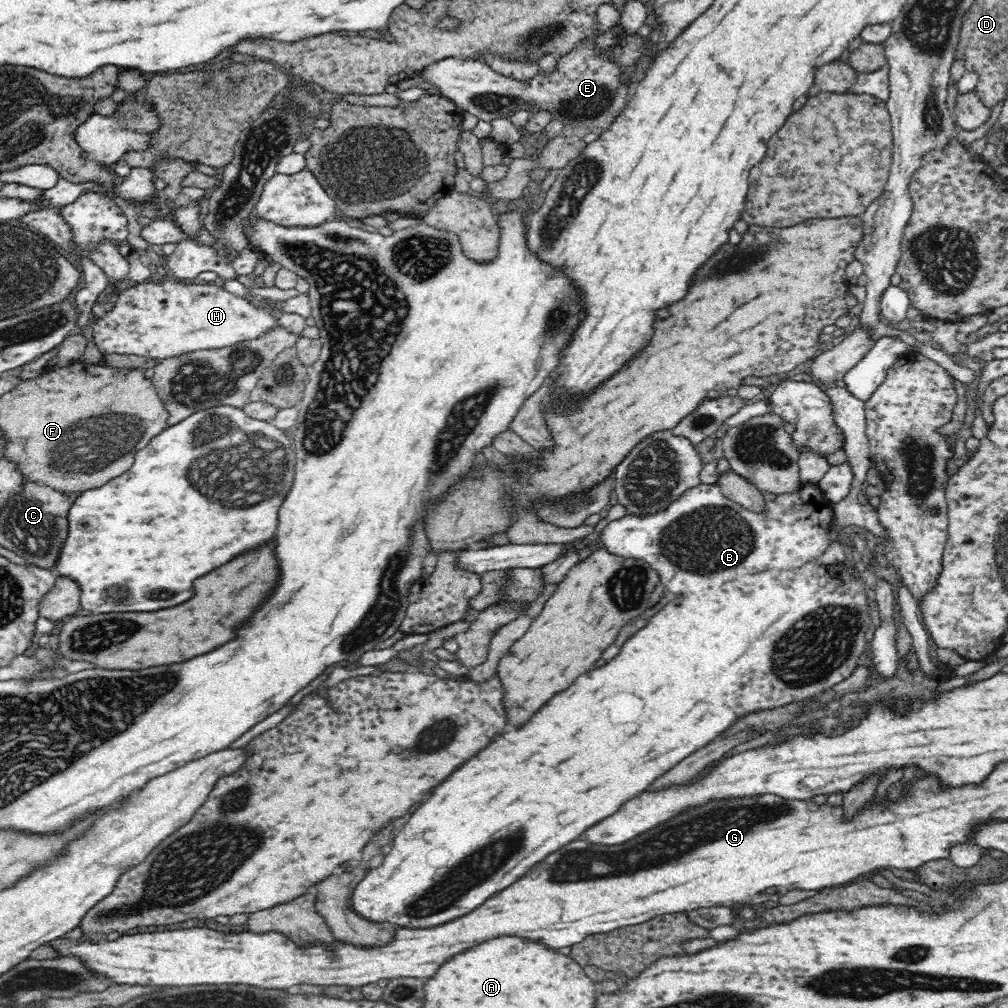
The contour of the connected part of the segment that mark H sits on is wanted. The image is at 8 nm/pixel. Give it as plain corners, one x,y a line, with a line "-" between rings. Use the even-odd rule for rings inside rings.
164,276
160,281
152,280
152,282
142,282
142,284
127,284
126,288
124,288
122,292
118,293
117,300
115,301
113,308
108,311
103,318
99,318
96,324
94,324
92,338
102,356
105,354
134,354
134,356
144,356
144,358
148,358
148,360
152,363
159,359
164,360
195,350
226,348
232,346
232,344
260,338
260,336
262,336
264,332
268,332
270,328
278,327
278,324
279,321
272,316
272,309
268,308
268,306
262,304
256,306
256,304
248,301
248,299
244,299
244,297
240,297
240,295
236,296
236,294
226,291
225,289
218,288
218,286
214,286
213,283
208,283
207,285
183,284
182,282
176,282
174,279

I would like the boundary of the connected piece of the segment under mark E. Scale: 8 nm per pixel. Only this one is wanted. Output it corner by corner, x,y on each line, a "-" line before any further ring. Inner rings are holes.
612,3
600,5
596,10
596,21
598,21
596,34
584,37
584,40
578,42
570,53
558,57
558,64
556,64
554,72
550,72
550,74
538,72
536,76
532,76
526,82
502,76
483,61
459,59
458,57
446,58
429,64
418,75
422,80
426,80
432,86
436,86
440,90
440,95
449,98
463,112
469,112
476,116
477,119
486,122
490,122
495,118
509,118
517,110
529,110
530,107
538,107
538,111
548,111
552,115
552,119
560,120
562,124
568,124
572,128
588,128
588,130
591,130
592,126
598,126
598,128
606,126
606,128
602,128
602,130
606,130
618,114
621,113
620,110
627,106
626,102
629,101
634,86
632,86
629,76
623,74
625,69
622,70
612,60
602,56
602,53
608,51
610,48
595,47
593,42
599,34
608,32
610,28
620,24
620,20
621,13

